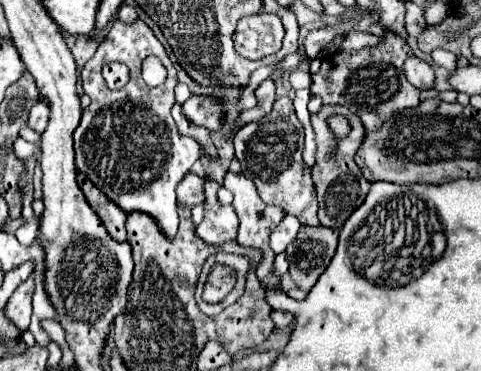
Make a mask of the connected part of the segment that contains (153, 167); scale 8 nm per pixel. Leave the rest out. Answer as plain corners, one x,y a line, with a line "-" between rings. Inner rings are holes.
116,20
106,40
98,46
96,54
82,70
82,86
92,104
84,108
80,126
74,132
78,170
84,172
92,184
98,186
124,212
148,212
168,238
176,236
178,230
176,186
200,158
198,142
188,136
180,136
170,114
176,84
176,68
154,32
142,20
132,24
-
148,56
158,56
168,70
166,82
158,88
150,88
140,74
142,62
-
110,62
122,62
130,70
130,82
120,90
110,90
102,78
102,66

